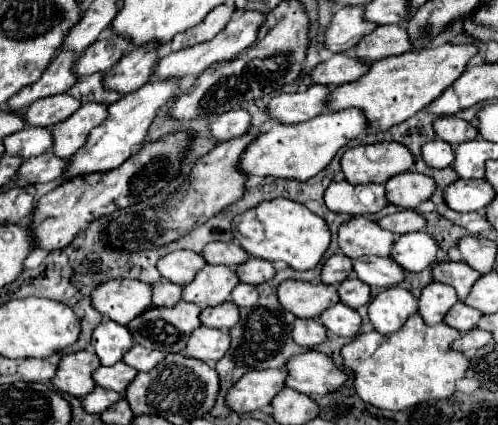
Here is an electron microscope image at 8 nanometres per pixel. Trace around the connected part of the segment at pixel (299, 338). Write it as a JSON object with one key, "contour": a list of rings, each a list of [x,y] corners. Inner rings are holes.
{"contour":[[[298,318],[292,328],[292,338],[296,340],[296,344],[300,344],[304,348],[314,348],[326,340],[326,332],[328,330],[318,320]]]}

